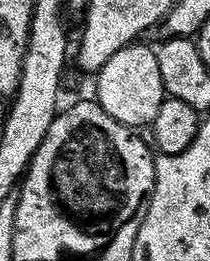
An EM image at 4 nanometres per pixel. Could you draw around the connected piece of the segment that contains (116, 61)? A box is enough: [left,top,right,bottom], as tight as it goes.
[95,42,165,130]

